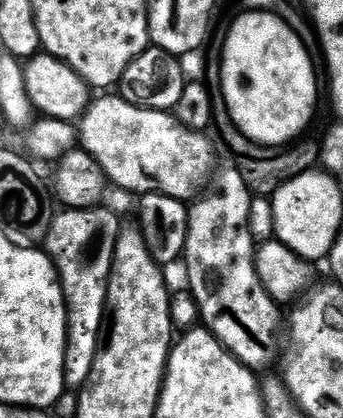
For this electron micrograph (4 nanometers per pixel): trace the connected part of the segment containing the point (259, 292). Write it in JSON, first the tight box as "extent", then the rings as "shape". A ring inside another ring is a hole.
{"extent":[182,168,281,372],"shape":[[[228,168],[217,180],[216,190],[217,194],[205,193],[199,200],[193,201],[188,211],[188,239],[182,259],[183,265],[188,265],[186,286],[200,305],[203,325],[211,329],[216,339],[239,362],[253,372],[260,372],[263,366],[268,366],[275,360],[276,353],[280,350],[276,337],[280,334],[281,307],[268,295],[256,271],[257,243],[248,223],[254,195],[246,188],[246,180],[242,180],[242,176],[234,168]]]}

